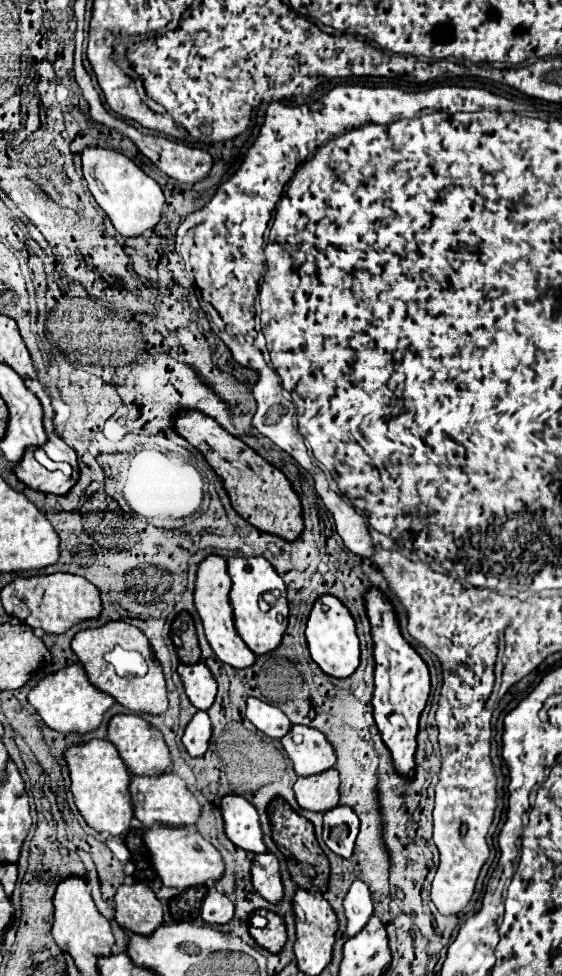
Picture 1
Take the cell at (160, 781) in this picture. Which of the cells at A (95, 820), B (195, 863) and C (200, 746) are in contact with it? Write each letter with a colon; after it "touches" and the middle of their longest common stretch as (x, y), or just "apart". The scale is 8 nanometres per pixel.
A: touches (130, 796)
B: touches (169, 825)
C: apart

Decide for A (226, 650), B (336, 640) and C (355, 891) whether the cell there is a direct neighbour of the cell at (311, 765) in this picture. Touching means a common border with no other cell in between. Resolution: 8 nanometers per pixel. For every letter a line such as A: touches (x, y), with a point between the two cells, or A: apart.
A: apart
B: apart
C: apart

